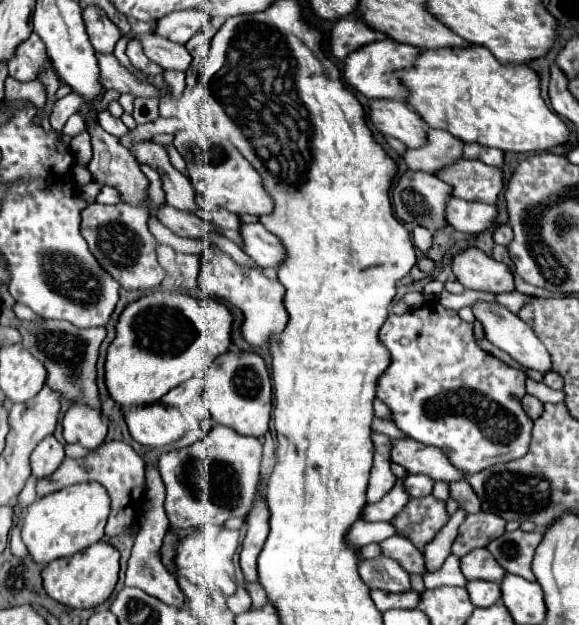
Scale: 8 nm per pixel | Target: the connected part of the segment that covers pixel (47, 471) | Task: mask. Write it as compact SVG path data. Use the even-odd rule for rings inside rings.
M54 435L44 437L32 453L32 473L42 479L52 475L64 461L64 447L56 441Z

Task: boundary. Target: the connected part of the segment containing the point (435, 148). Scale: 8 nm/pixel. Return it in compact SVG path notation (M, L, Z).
M428 129L426 135L428 135L428 141L422 147L418 149L408 147L404 151L402 159L408 165L408 169L434 173L434 169L440 169L462 157L460 149L464 147L464 143L460 139L452 137L450 133L444 133L442 129Z

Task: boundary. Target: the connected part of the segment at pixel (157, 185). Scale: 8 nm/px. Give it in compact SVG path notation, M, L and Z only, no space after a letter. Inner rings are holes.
M142 165L144 175L152 183L148 187L148 199L137 207L122 207L122 205L100 205L92 203L82 213L82 237L86 239L90 251L98 259L98 263L124 287L124 289L154 289L164 279L164 269L156 261L156 239L146 227L150 207L148 201L154 205L165 203L165 193L162 189L160 175L148 167Z

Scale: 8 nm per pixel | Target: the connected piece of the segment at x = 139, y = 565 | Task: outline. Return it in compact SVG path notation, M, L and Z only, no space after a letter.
M156 467L146 469L146 483L148 483L148 491L146 491L146 499L144 499L144 513L140 513L140 519L138 519L140 531L134 537L134 547L132 547L132 555L130 555L128 569L126 569L126 585L138 587L138 589L146 591L148 595L152 595L168 605L184 607L184 593L180 591L172 573L168 573L168 569L160 561L162 539L164 539L164 533L166 533L170 523L168 523L168 517L164 513L164 485L160 481L160 473Z

